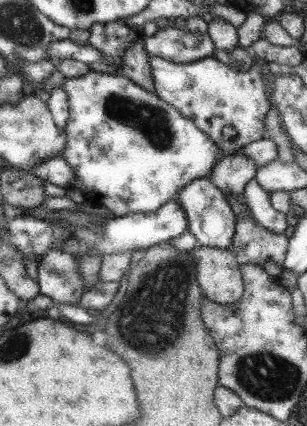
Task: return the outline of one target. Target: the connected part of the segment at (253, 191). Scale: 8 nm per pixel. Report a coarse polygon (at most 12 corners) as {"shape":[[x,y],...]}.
{"shape":[[251,179],[244,204],[269,232],[284,234],[287,215],[277,211],[270,194]]}

